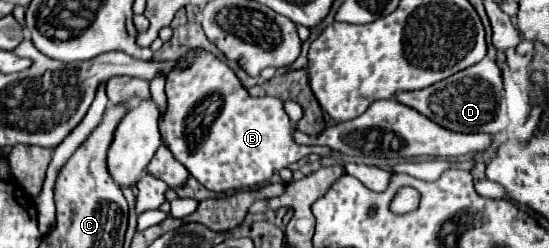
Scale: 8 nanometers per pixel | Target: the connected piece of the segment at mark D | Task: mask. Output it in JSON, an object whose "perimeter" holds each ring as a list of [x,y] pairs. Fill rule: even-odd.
{"perimeter":[[[485,57],[477,65],[463,69],[427,89],[421,91],[407,91],[395,93],[395,99],[421,115],[429,117],[437,125],[455,131],[455,133],[499,133],[507,127],[507,111],[505,111],[505,97],[503,97],[503,83],[501,71],[493,59]],[[429,99],[431,99],[431,113],[429,113]],[[447,119],[447,121],[445,121]]]}

